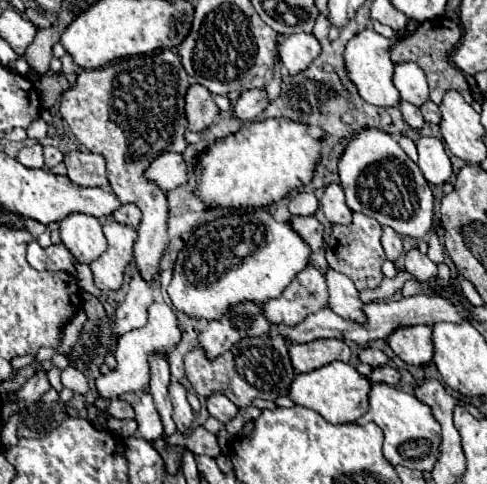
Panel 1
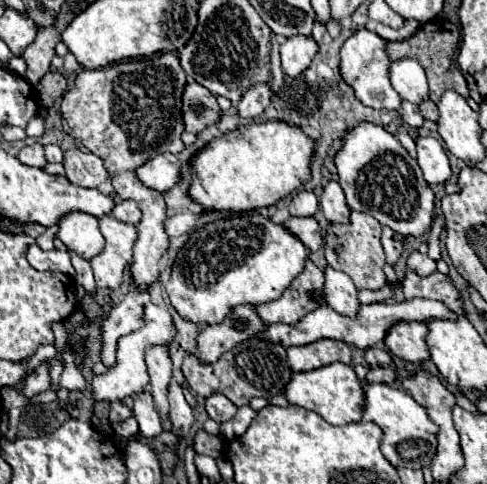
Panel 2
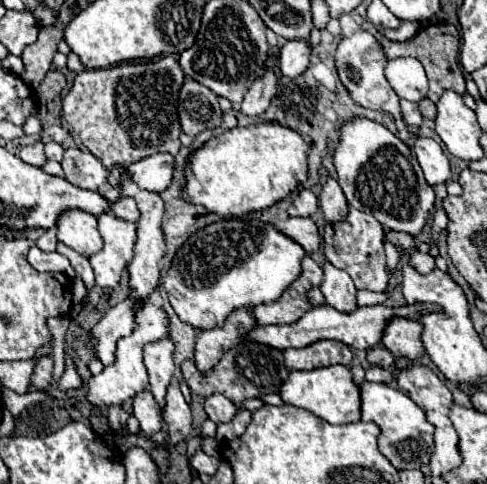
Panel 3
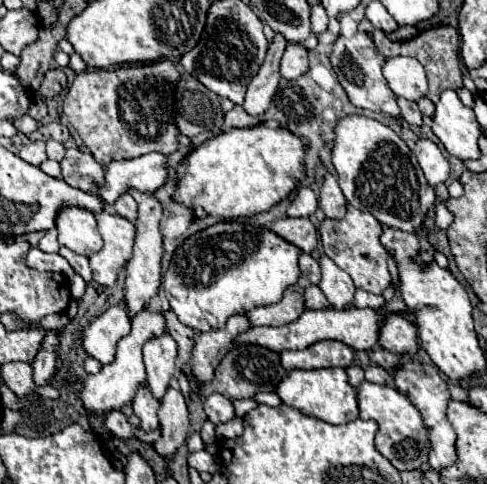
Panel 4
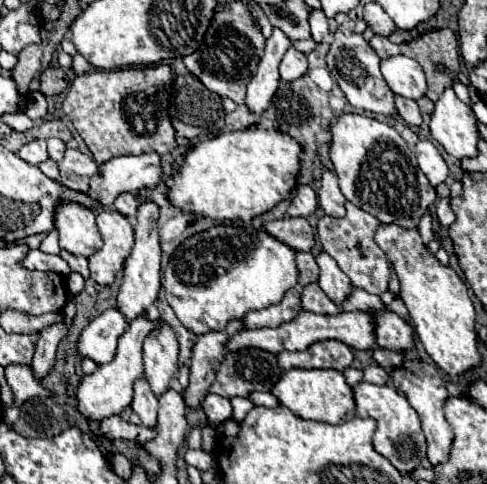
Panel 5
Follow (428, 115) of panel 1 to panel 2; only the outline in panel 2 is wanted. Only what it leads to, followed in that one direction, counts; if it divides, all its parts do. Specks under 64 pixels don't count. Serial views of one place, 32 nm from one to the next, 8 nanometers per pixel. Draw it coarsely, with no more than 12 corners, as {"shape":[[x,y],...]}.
{"shape":[[432,100],[420,104],[426,120],[438,120],[438,106]]}

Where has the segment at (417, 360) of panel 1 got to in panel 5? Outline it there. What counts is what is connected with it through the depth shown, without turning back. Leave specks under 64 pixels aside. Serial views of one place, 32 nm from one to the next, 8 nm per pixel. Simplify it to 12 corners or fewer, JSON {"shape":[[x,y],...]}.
{"shape":[[390,310],[376,312],[376,344],[414,350],[414,328]]}

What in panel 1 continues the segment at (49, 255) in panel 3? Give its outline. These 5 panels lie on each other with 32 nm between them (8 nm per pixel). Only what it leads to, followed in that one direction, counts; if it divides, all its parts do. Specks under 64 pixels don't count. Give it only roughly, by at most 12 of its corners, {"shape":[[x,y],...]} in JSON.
{"shape":[[28,244],[28,264],[36,270],[76,274],[64,244]]}

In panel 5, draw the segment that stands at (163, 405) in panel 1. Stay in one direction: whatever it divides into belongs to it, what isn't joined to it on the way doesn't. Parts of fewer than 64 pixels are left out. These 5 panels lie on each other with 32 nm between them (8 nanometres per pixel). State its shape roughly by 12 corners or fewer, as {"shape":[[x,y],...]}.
{"shape":[[168,324],[144,340],[146,380],[156,396],[178,366],[178,340]]}

